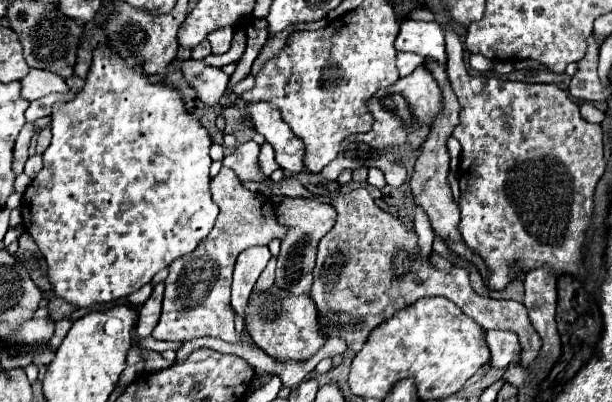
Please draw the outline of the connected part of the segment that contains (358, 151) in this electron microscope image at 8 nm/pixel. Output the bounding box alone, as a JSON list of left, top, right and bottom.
[320,65,442,189]

